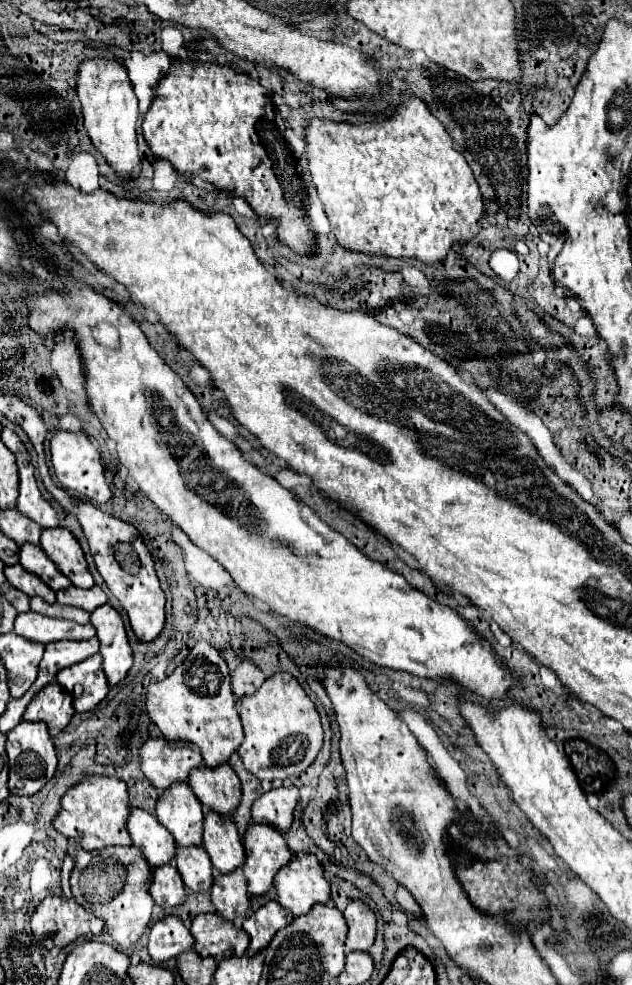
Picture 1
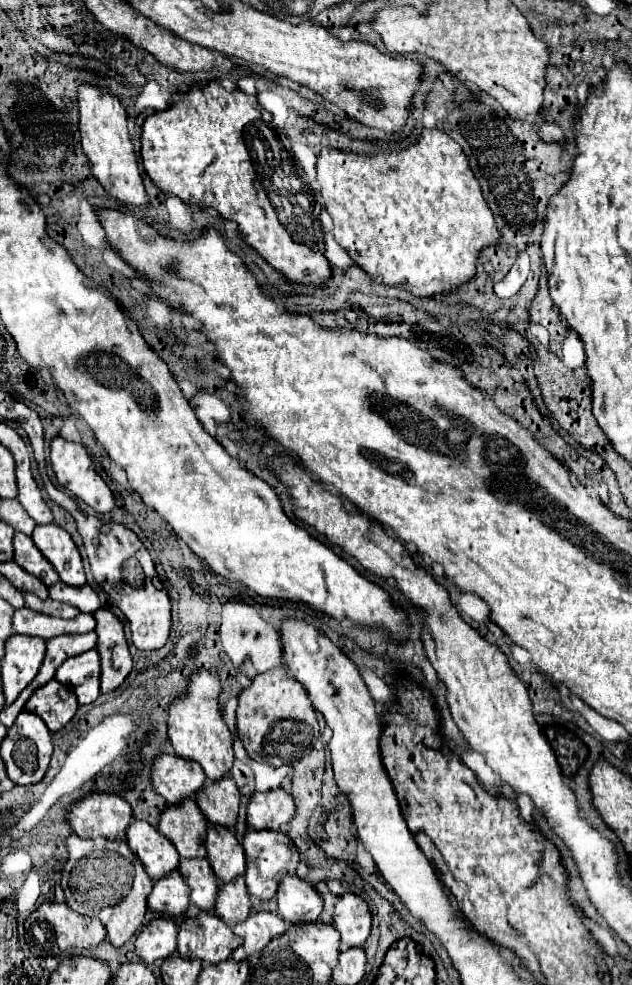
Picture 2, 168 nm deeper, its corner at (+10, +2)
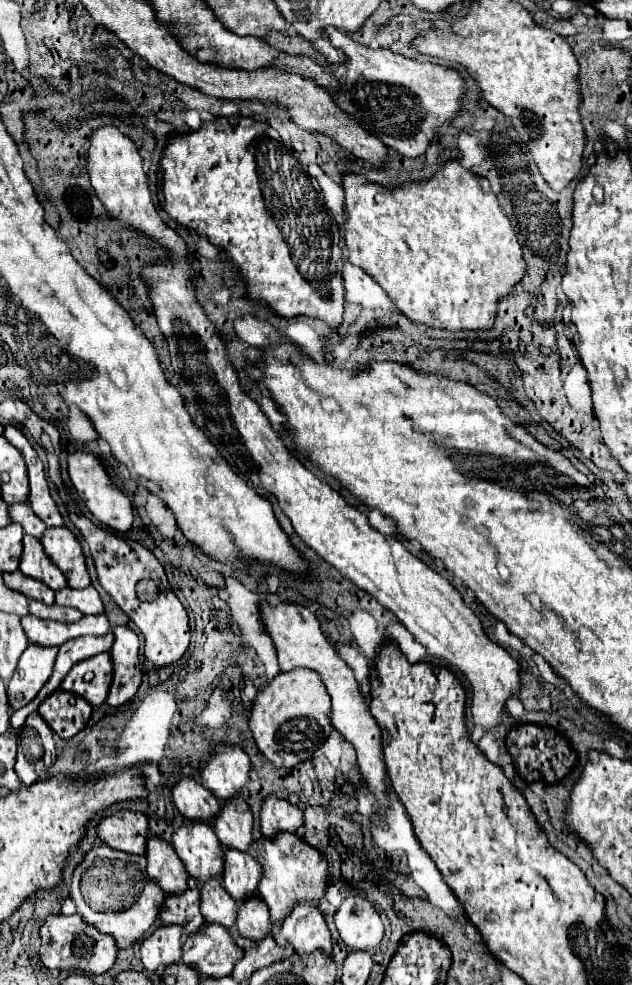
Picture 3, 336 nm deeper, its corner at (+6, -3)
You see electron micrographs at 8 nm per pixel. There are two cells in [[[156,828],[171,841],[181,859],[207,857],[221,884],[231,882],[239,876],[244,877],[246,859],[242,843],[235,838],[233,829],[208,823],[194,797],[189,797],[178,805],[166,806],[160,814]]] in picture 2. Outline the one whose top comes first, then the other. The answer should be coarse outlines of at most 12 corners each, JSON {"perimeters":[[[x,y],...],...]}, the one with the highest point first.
{"perimeters":[[[194,797],[168,805],[157,830],[182,858],[206,857],[208,821]],[[208,823],[207,860],[221,884],[244,877],[242,843]]]}

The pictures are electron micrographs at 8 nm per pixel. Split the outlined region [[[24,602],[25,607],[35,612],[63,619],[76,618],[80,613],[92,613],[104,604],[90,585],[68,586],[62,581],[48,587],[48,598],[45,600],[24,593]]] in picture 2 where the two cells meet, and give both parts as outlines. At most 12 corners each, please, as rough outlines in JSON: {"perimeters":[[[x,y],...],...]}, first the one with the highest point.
{"perimeters":[[[90,585],[48,587],[48,597],[92,613],[104,604]],[[24,593],[25,607],[47,616],[72,619],[75,606]]]}

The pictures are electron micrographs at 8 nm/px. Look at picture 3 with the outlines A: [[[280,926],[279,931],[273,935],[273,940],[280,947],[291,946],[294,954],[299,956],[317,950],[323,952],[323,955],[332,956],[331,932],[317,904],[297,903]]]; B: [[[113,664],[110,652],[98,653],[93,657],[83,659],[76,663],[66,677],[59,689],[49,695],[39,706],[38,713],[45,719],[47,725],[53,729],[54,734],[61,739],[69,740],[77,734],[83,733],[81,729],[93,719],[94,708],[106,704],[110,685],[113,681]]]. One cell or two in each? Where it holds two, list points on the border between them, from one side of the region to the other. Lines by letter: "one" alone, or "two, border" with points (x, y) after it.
A: one
B: two, border (60, 688), (76, 693), (94, 707)

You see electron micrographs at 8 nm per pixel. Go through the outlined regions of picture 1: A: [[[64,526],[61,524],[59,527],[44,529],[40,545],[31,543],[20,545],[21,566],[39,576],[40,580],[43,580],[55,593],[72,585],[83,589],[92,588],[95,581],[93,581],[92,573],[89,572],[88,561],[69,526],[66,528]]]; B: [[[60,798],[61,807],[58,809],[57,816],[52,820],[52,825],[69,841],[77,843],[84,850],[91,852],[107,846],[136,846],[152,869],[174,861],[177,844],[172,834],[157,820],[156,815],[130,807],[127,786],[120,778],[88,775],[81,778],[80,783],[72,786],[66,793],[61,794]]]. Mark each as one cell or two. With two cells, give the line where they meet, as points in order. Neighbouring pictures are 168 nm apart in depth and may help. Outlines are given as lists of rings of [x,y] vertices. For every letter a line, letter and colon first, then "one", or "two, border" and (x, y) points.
A: two, border (40, 545), (44, 553), (72, 584)
B: two, border (131, 807), (126, 819), (126, 828), (132, 845)

